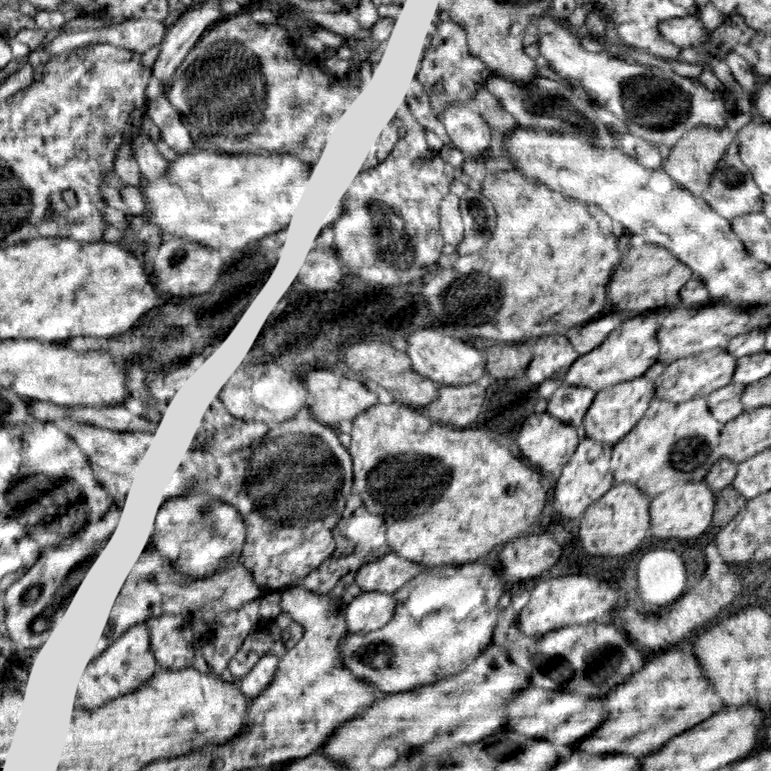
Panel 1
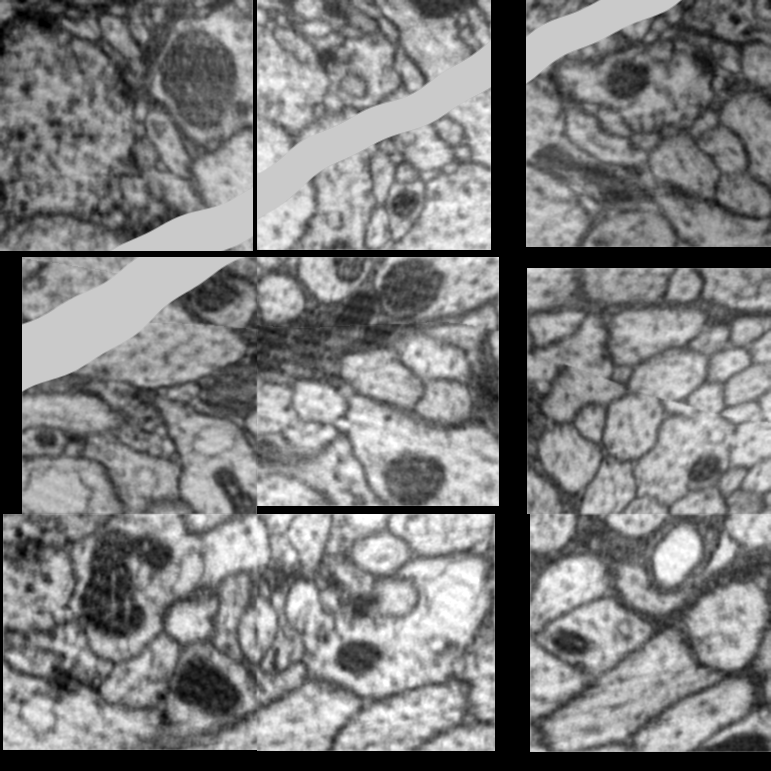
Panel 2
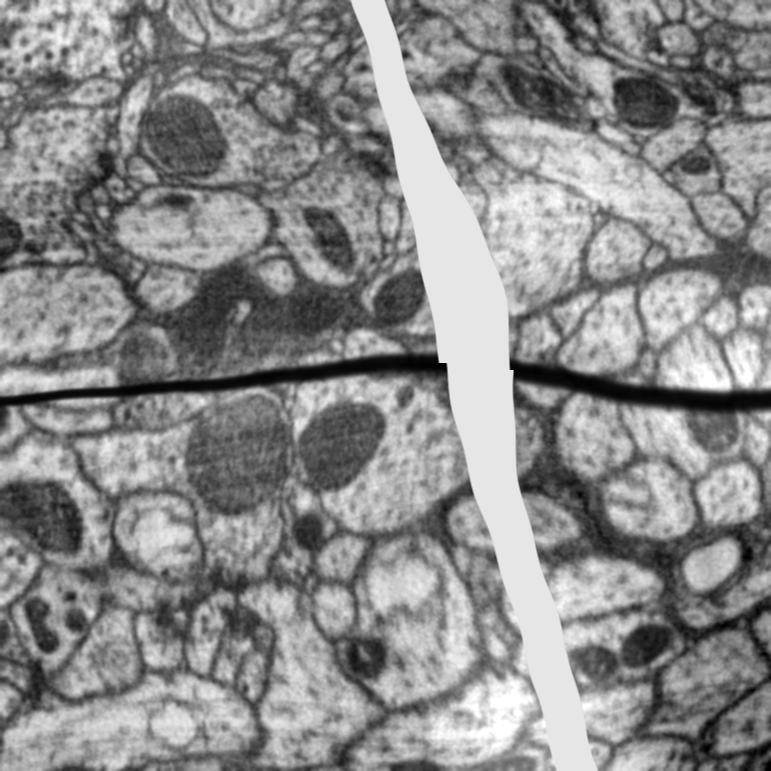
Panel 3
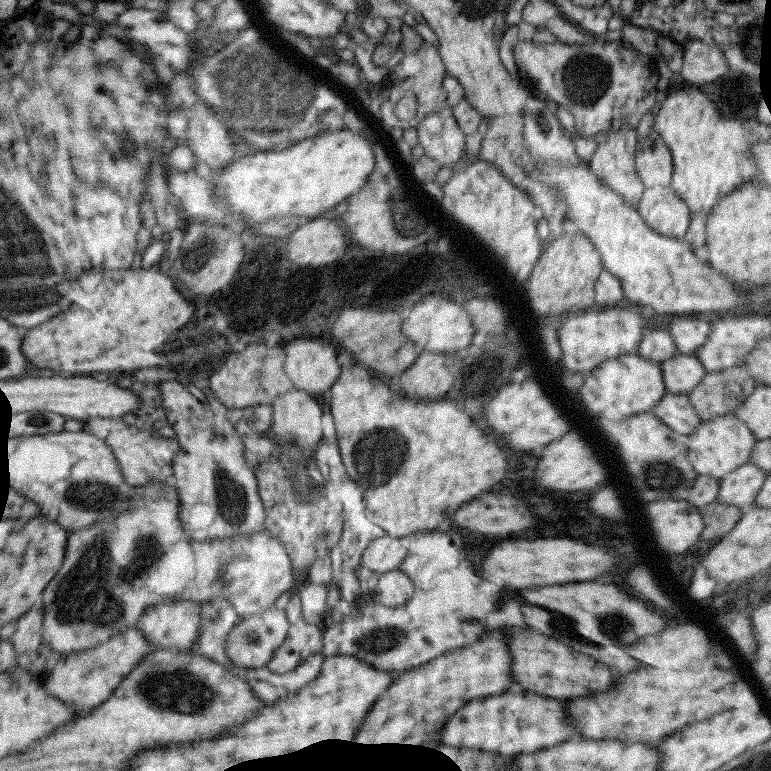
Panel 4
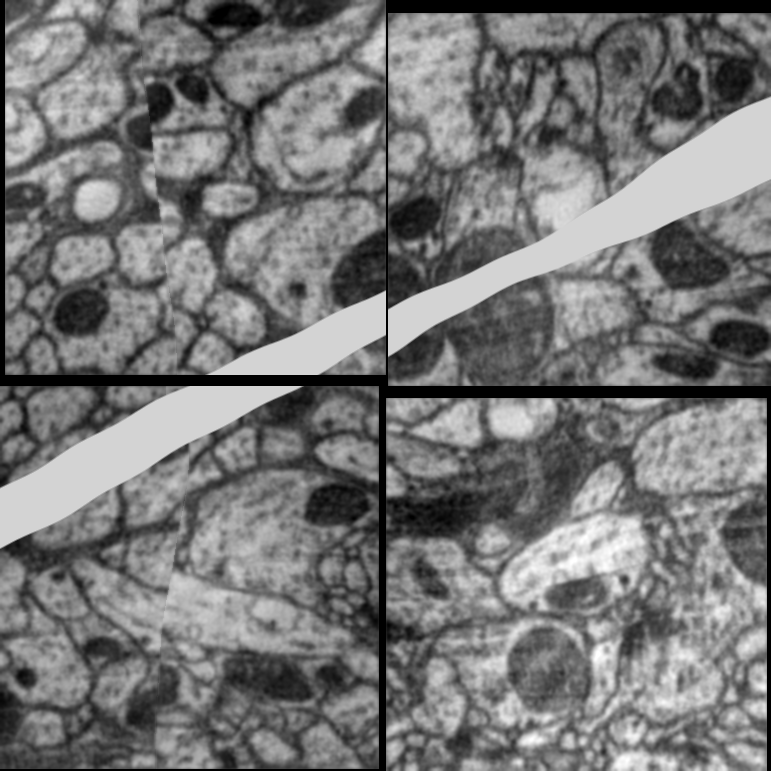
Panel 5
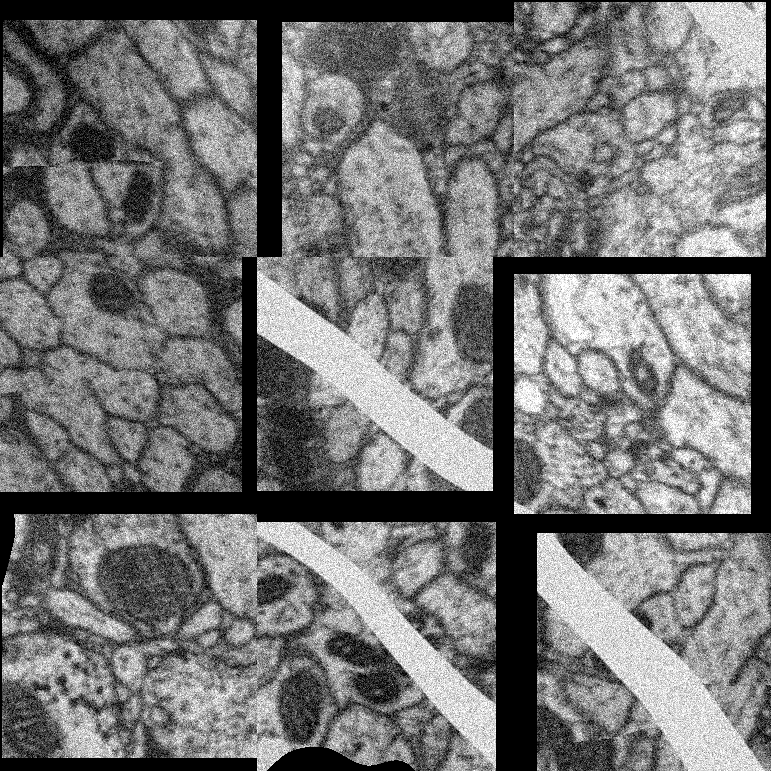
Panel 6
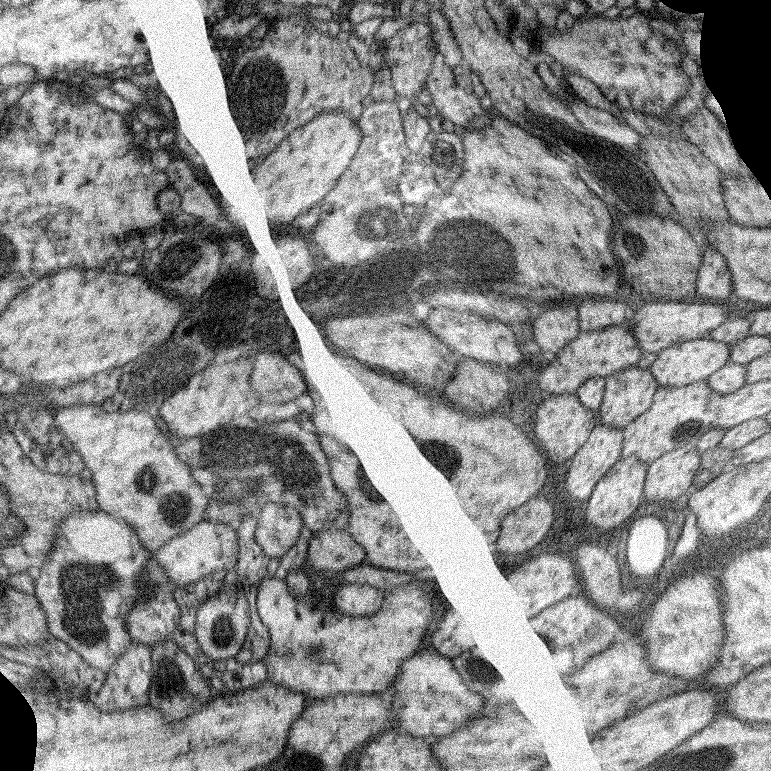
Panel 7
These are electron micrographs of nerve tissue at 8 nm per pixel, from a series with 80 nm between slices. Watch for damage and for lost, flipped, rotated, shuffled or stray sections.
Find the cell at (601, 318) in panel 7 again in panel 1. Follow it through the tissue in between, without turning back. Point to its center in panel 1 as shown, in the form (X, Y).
(586, 339)

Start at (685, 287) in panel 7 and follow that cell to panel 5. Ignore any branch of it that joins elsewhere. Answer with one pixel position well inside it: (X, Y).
(153, 558)

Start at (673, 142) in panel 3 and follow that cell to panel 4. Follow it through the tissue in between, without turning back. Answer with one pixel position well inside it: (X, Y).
(616, 159)

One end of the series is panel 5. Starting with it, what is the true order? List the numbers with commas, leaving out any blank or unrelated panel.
5, 3, 1, 6, 4, 2, 7

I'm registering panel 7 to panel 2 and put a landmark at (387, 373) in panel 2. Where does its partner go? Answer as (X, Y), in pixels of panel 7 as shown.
(393, 339)

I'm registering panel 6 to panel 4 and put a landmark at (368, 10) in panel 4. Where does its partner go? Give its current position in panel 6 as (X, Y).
(514, 205)

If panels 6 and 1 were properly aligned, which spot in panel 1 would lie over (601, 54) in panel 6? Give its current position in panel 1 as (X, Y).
(538, 100)

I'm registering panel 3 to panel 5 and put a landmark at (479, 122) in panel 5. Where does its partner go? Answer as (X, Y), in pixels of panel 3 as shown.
(263, 627)

